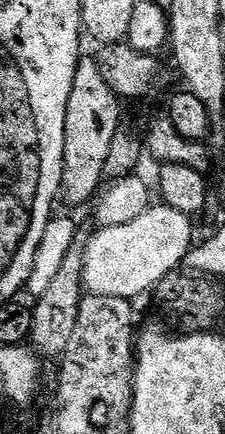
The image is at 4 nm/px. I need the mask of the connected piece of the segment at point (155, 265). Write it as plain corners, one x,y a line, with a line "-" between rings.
155,203
137,215
133,223
121,223
121,227
102,227
92,232
85,251
84,290
97,297
128,299
136,299
142,293
150,294
161,279
165,279
165,275
176,272
186,262
187,252
193,248
191,221
188,214

